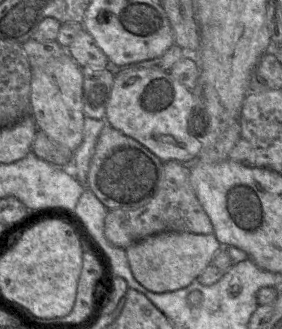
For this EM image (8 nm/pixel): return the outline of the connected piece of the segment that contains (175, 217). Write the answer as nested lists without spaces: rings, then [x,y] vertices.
[[[175,160],[164,162],[164,170],[154,197],[138,208],[118,208],[108,210],[104,232],[114,245],[126,249],[146,237],[163,232],[190,232],[213,234],[213,225],[190,183],[189,164]]]

